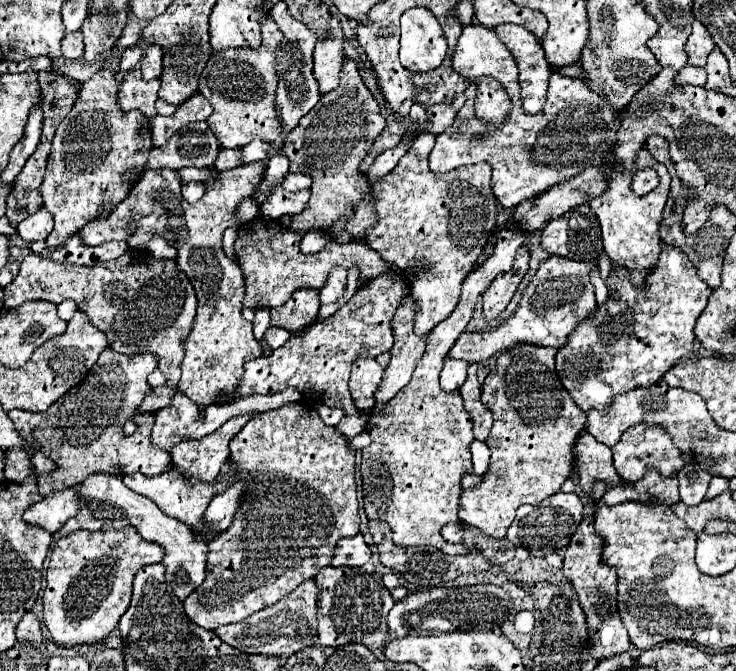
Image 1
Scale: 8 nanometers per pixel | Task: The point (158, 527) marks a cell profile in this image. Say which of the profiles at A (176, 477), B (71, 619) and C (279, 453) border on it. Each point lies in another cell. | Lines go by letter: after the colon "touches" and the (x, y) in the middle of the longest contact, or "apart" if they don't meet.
A: touches (162, 510)
B: touches (106, 530)
C: touches (205, 572)

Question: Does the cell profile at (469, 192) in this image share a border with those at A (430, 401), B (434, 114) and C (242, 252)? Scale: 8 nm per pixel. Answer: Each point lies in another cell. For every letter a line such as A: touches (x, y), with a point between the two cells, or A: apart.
A: touches (454, 306)
B: touches (430, 131)
C: touches (378, 253)

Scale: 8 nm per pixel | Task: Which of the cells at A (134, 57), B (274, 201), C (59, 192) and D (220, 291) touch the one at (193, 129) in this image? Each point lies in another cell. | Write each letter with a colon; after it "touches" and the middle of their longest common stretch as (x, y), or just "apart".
A: apart
B: apart
C: touches (148, 157)
D: touches (163, 167)

